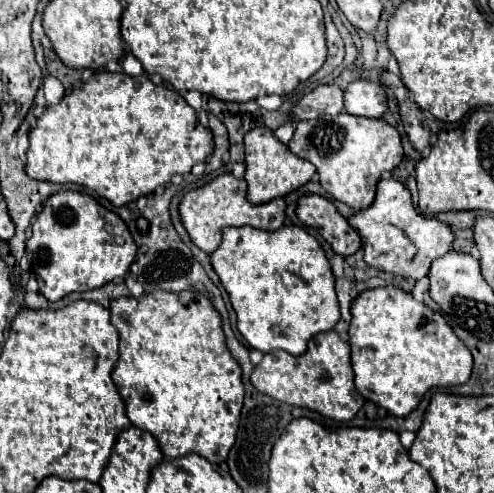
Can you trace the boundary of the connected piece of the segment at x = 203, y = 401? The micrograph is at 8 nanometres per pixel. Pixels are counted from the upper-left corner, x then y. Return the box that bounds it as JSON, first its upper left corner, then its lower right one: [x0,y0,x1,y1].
[109,291,245,463]

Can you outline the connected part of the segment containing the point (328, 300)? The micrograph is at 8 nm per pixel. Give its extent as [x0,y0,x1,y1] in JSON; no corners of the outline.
[211,225,339,355]

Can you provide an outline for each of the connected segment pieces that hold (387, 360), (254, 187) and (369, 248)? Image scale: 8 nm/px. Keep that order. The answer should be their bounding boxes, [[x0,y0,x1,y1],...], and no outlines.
[[349,285,473,417],[245,127,315,205],[349,177,455,281]]

